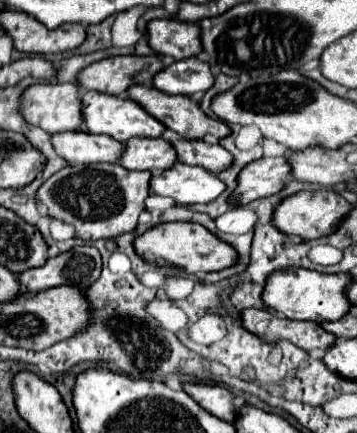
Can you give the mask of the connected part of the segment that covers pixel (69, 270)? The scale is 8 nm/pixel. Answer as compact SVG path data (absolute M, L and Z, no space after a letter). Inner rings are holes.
M86 243L48 259L42 267L26 269L24 273L18 275L18 281L30 293L58 287L64 283L84 289L100 277L100 271L102 271L100 251L94 245Z

